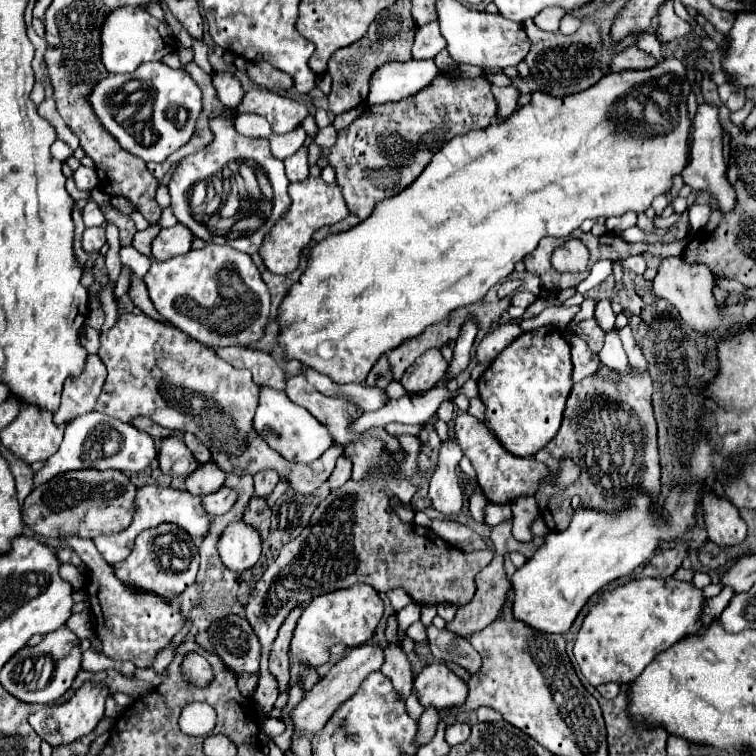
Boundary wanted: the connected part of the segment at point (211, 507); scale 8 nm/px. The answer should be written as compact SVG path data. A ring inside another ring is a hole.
M224 485L220 491L204 497L204 509L210 515L224 515L224 513L228 513L232 509L232 505L236 503L236 499L238 499L236 491Z

